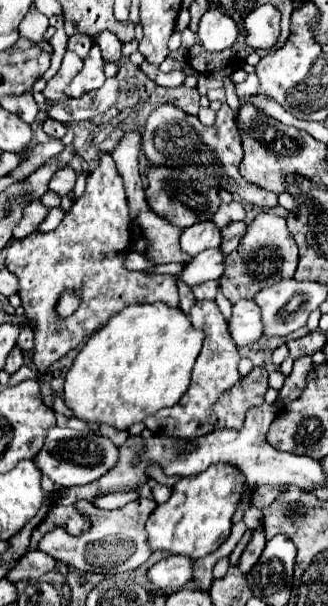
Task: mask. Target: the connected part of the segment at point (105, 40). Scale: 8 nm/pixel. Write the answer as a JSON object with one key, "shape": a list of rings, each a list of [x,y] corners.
{"shape":[[[111,31],[99,33],[95,37],[95,43],[101,47],[101,53],[103,53],[105,63],[117,63],[119,61],[119,57],[121,57],[121,45],[123,43]]]}

